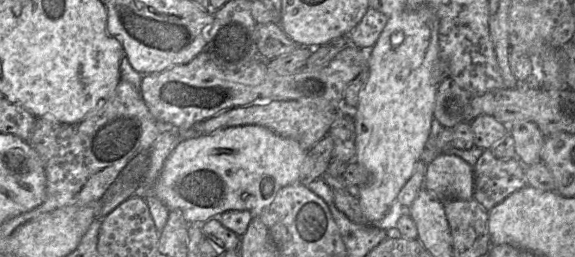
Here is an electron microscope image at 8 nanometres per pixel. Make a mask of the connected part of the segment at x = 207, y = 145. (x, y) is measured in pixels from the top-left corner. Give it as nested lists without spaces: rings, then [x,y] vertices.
[[[258,125],[182,137],[156,181],[145,186],[141,183],[134,196],[156,196],[169,210],[180,210],[189,224],[201,225],[230,210],[257,213],[274,200],[281,188],[301,181],[306,154],[297,141]]]

